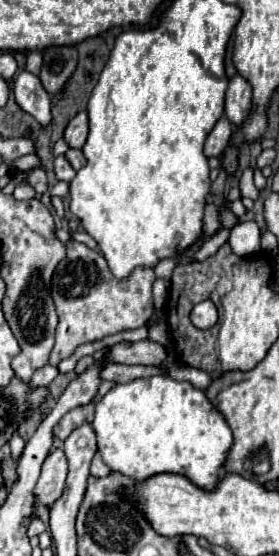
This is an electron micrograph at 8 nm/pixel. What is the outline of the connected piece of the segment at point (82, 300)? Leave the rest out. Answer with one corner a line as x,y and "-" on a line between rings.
69,241
67,257
57,265
51,281
51,299
55,303
59,325
55,333
55,347
49,355
49,365
59,365
59,361
71,357
83,343
99,341
123,329
143,327
153,313
151,287
155,279
153,269
135,269
129,279
119,281
113,277
105,257
99,251
93,251
77,241

